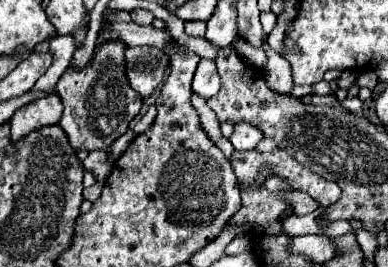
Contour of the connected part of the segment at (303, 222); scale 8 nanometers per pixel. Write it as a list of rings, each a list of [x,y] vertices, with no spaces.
[[[319,207],[315,212],[311,212],[309,216],[289,216],[283,220],[283,232],[289,236],[289,238],[295,238],[295,236],[301,236],[301,234],[315,234],[315,232],[321,232],[321,228],[317,226],[315,218],[319,216],[325,207]]]

